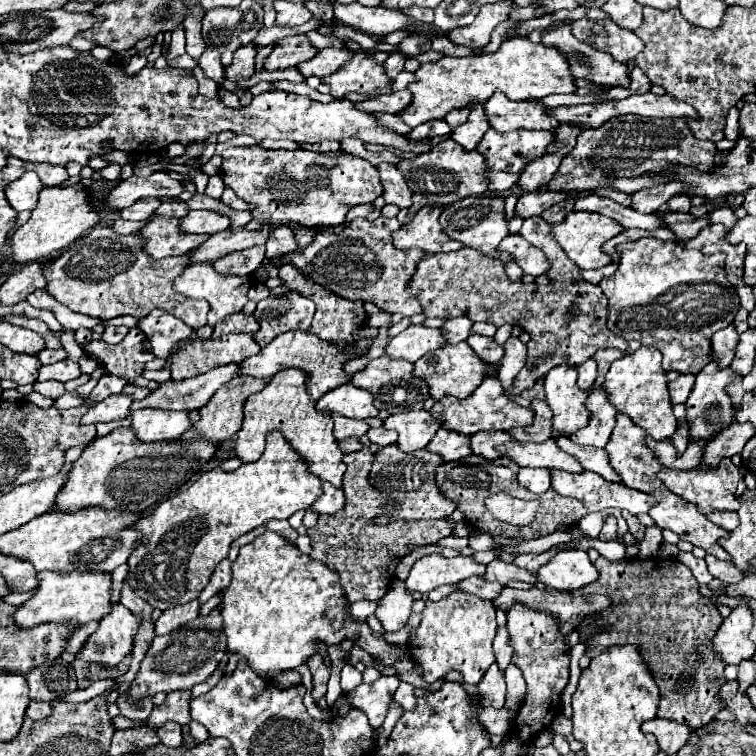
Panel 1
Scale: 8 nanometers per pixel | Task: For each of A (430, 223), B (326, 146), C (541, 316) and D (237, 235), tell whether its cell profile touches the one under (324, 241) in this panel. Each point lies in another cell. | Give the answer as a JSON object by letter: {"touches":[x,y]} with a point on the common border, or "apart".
{"A":{"touches":[406,248]},"B":"apart","C":{"touches":[411,279]},"D":"apart"}

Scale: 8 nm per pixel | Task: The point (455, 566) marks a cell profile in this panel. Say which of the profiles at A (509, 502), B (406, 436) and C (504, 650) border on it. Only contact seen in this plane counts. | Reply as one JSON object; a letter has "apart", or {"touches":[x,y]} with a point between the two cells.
{"A":"apart","B":"apart","C":"apart"}

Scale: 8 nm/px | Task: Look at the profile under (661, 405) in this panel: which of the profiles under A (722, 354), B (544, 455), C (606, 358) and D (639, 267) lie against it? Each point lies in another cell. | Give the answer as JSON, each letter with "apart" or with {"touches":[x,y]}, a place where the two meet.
{"A":"apart","B":"apart","C":{"touches":[611,364]},"D":{"touches":[659,352]}}

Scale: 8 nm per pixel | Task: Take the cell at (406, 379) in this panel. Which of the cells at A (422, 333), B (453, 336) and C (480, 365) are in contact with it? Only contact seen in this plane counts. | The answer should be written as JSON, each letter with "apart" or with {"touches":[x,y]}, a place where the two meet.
{"A":{"touches":[400,358]},"B":"apart","C":{"touches":[423,380]}}

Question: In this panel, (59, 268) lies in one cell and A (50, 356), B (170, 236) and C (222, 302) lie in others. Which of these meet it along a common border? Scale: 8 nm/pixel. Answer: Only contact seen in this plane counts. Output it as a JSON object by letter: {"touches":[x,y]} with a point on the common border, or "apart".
{"A":"apart","B":{"touches":[154,258]},"C":{"touches":[188,296]}}

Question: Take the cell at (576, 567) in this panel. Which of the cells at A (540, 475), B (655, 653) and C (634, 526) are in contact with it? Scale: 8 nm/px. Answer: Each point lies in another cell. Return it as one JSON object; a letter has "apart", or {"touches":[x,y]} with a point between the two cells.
{"A":"apart","B":{"touches":[592,582]},"C":"apart"}

